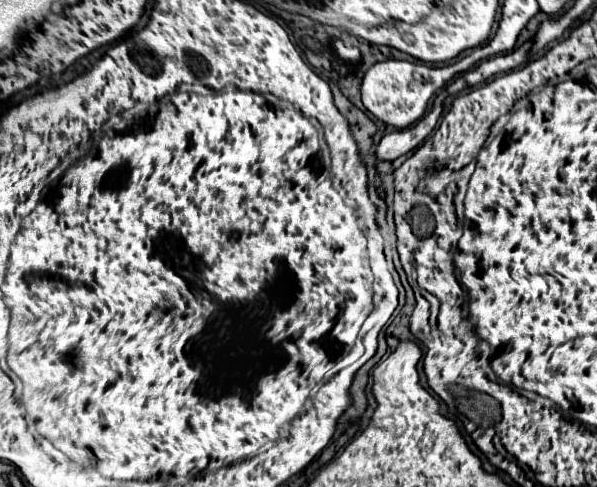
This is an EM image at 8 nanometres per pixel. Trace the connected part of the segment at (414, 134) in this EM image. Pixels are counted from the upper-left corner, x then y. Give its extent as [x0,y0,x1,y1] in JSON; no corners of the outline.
[374,92,444,160]

